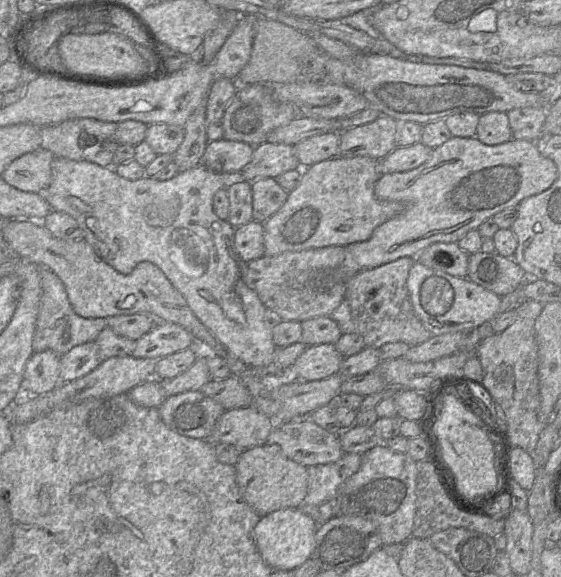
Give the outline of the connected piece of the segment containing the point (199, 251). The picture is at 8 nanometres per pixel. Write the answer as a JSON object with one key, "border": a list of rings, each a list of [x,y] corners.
{"border":[[[55,157],[52,163],[51,182],[43,192],[38,194],[44,196],[53,211],[64,212],[72,216],[83,231],[83,239],[91,245],[96,254],[103,261],[111,265],[119,273],[130,274],[142,261],[149,261],[158,266],[174,287],[183,295],[200,322],[217,338],[229,354],[238,358],[249,367],[264,367],[272,361],[273,354],[277,348],[272,339],[273,327],[277,321],[283,320],[272,317],[272,312],[264,306],[257,293],[245,284],[243,280],[244,266],[246,266],[247,263],[241,260],[235,250],[235,228],[227,220],[219,218],[213,210],[213,197],[215,193],[221,188],[228,187],[228,185],[235,180],[244,180],[241,178],[241,172],[215,173],[201,164],[184,172],[180,172],[173,178],[165,181],[148,176],[144,176],[138,180],[128,180],[120,177],[114,171],[113,167],[102,167],[88,161],[74,161],[63,157]]]}

